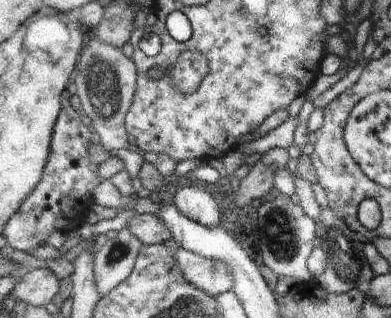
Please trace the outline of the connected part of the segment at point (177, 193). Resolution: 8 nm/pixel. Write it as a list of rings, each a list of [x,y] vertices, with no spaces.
[[[192,184],[179,190],[170,190],[174,196],[174,206],[190,220],[207,227],[218,227],[221,221],[220,212],[215,200],[205,189]]]

